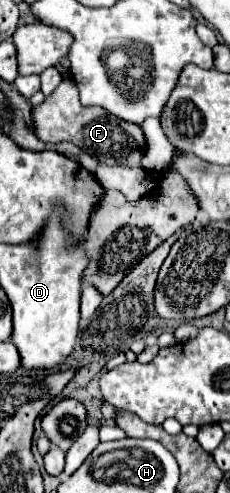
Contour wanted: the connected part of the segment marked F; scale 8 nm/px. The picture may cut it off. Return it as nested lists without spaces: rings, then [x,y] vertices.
[[[65,78],[57,90],[45,98],[43,104],[33,108],[35,134],[45,142],[73,142],[87,154],[95,156],[103,164],[129,164],[139,166],[145,154],[145,136],[139,124],[129,124],[127,120],[117,120],[117,116],[105,112],[101,106],[83,106],[79,100],[77,84]]]

